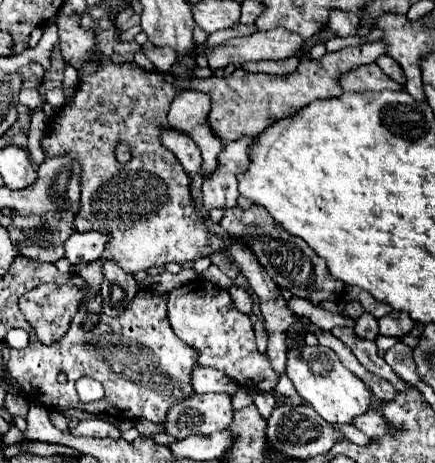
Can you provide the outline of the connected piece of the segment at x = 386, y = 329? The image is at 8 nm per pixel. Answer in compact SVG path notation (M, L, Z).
M394 311L394 313L384 315L382 319L378 319L378 325L380 325L380 333L382 333L382 335L404 337L404 335L410 333L410 329L414 327L414 321L408 317L408 313Z

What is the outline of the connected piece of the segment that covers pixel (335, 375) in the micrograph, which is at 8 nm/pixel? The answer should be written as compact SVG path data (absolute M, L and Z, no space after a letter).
M294 341L290 349L286 351L288 355L288 377L294 383L296 391L300 397L316 409L316 413L328 421L328 423L352 423L352 417L366 413L370 409L370 391L368 387L354 375L350 373L336 353L328 347L322 345L302 345L300 341Z

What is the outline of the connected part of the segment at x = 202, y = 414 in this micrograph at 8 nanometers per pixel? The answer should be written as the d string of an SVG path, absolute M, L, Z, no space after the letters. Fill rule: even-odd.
M208 393L194 395L172 409L168 409L164 419L164 433L184 439L190 433L210 435L216 431L224 431L232 421L232 403L224 393Z

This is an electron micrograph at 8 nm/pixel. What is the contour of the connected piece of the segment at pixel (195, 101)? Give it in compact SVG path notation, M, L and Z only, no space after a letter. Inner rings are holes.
M194 89L178 91L168 111L168 123L174 129L190 135L194 143L200 147L202 177L210 177L218 169L218 155L224 149L222 139L212 131L208 123L208 113L210 113L210 95Z

